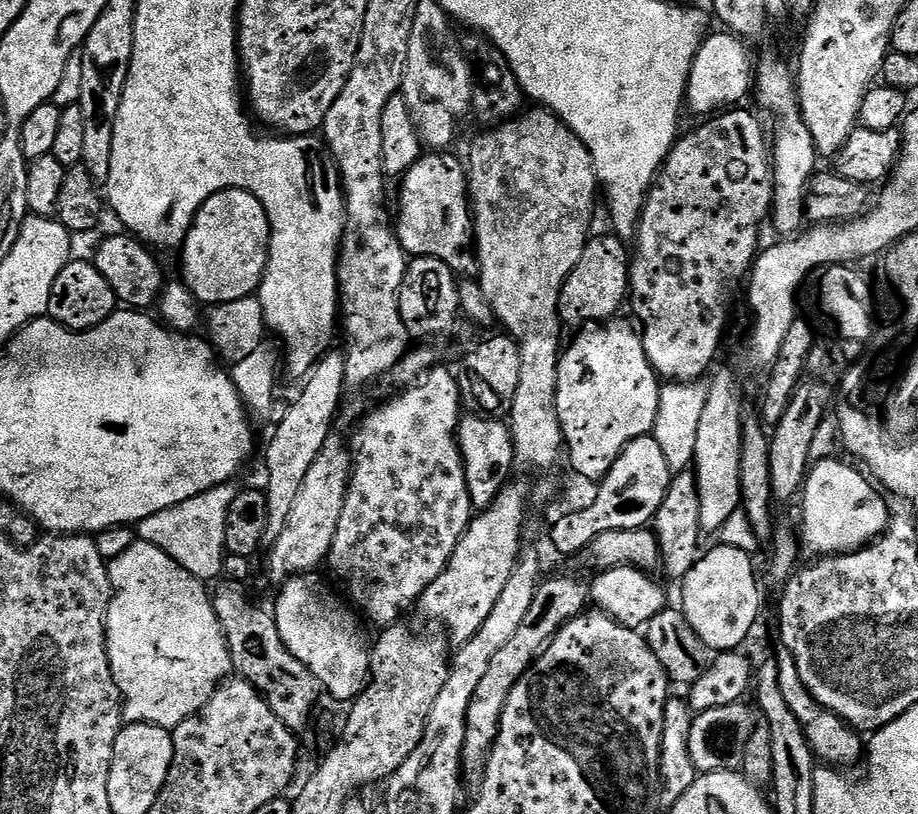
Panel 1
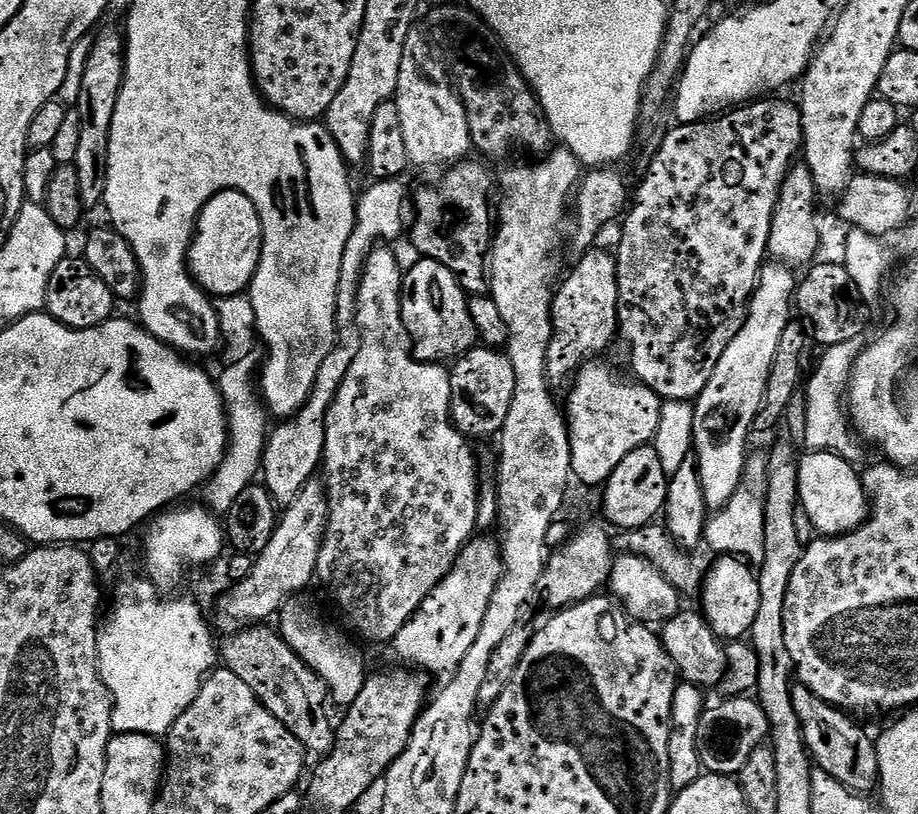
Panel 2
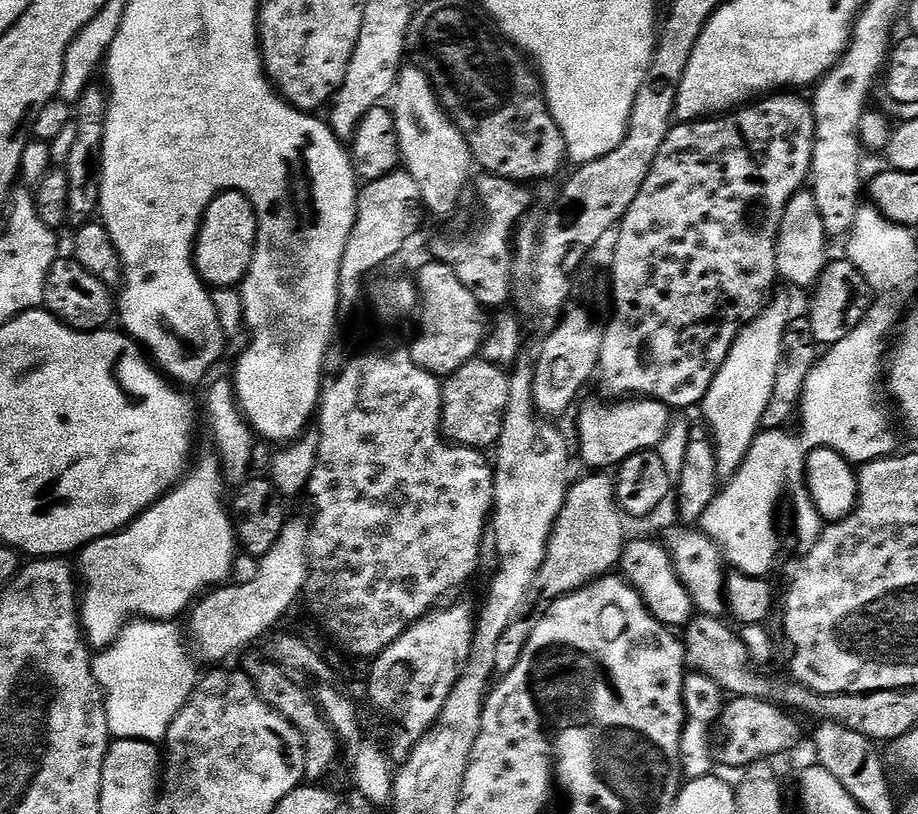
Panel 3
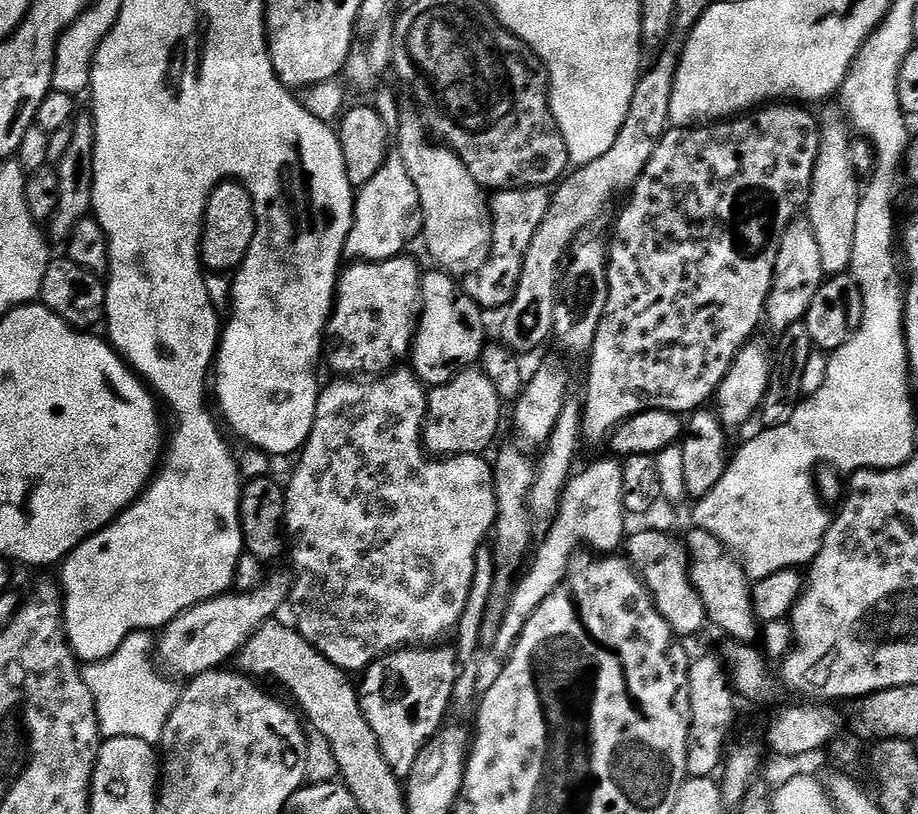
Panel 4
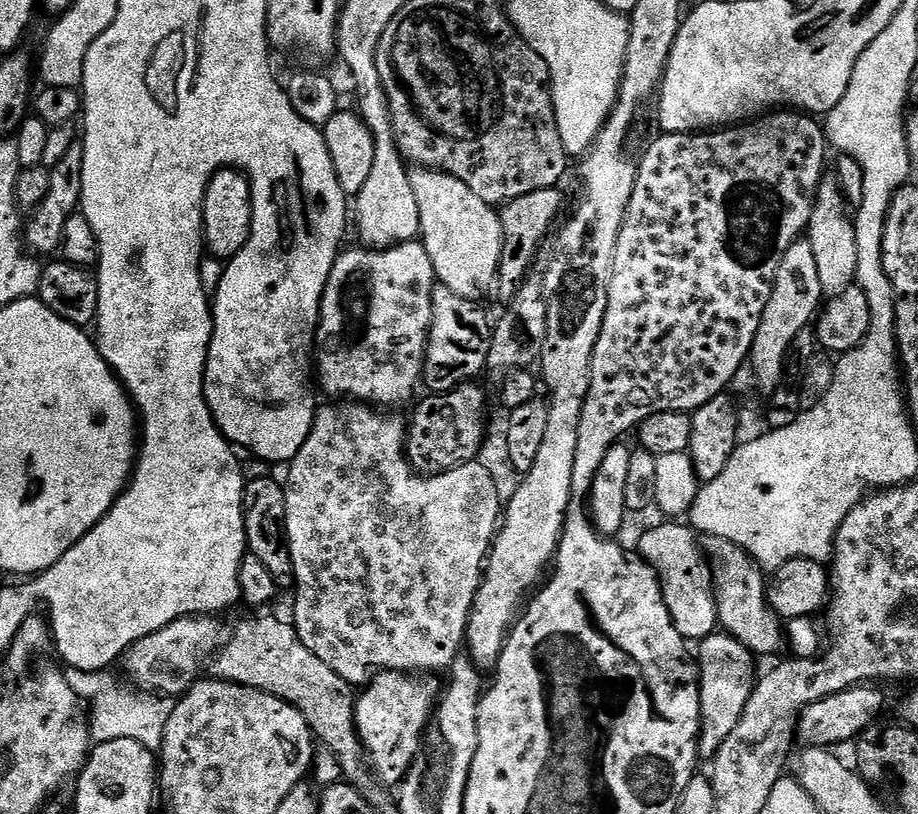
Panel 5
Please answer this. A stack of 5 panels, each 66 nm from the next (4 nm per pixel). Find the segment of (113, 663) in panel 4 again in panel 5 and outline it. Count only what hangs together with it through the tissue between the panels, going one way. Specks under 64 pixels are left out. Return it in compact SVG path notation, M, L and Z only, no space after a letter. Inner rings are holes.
M68 668L66 672L72 689L81 698L87 698L90 701L91 743L93 745L105 744L106 742L114 742L118 738L130 738L134 742L142 742L142 746L147 748L159 749L164 737L164 727L172 713L165 697L150 692L141 692L132 686L123 688L111 676L112 674L108 670L83 672L77 668ZM90 699L92 699L92 704Z

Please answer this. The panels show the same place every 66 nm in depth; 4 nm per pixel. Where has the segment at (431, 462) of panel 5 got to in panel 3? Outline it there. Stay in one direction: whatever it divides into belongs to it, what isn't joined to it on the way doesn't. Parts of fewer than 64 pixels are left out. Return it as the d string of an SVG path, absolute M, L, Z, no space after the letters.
M482 358L466 362L442 384L440 431L445 440L462 448L491 449L500 441L504 411L510 398L509 373Z

